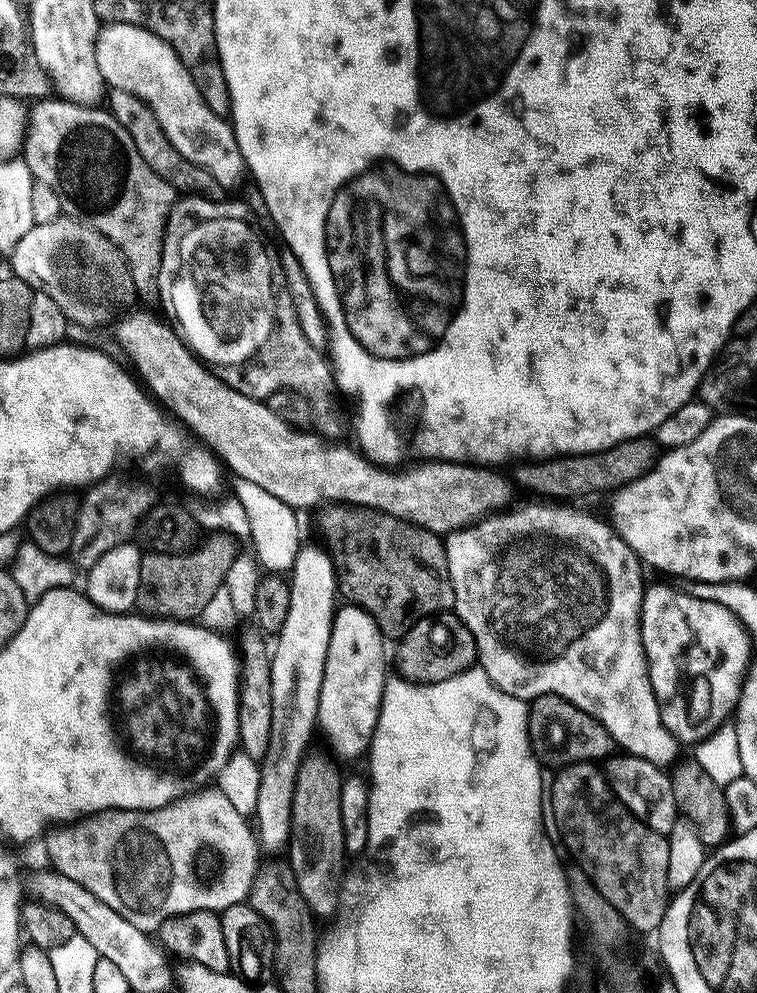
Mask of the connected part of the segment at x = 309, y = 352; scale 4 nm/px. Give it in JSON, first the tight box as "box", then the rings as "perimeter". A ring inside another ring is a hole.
{"box":[255,298,344,438],"perimeter":[[[284,298],[276,301],[276,315],[280,317],[280,360],[263,360],[256,356],[255,360],[260,366],[260,376],[265,377],[265,381],[260,386],[265,393],[283,392],[297,392],[309,400],[309,405],[312,408],[312,425],[319,435],[325,438],[340,438],[344,432],[344,420],[340,417],[340,412],[336,409],[336,396],[338,389],[334,379],[334,368],[331,363],[315,348],[314,345],[308,341],[308,336],[304,333],[304,328],[300,325],[300,320],[296,317],[296,308],[290,301]]]}

